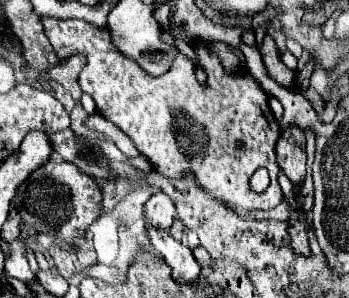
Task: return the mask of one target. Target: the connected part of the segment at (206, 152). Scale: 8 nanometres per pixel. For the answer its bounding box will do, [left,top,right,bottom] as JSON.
[43,17,283,211]

